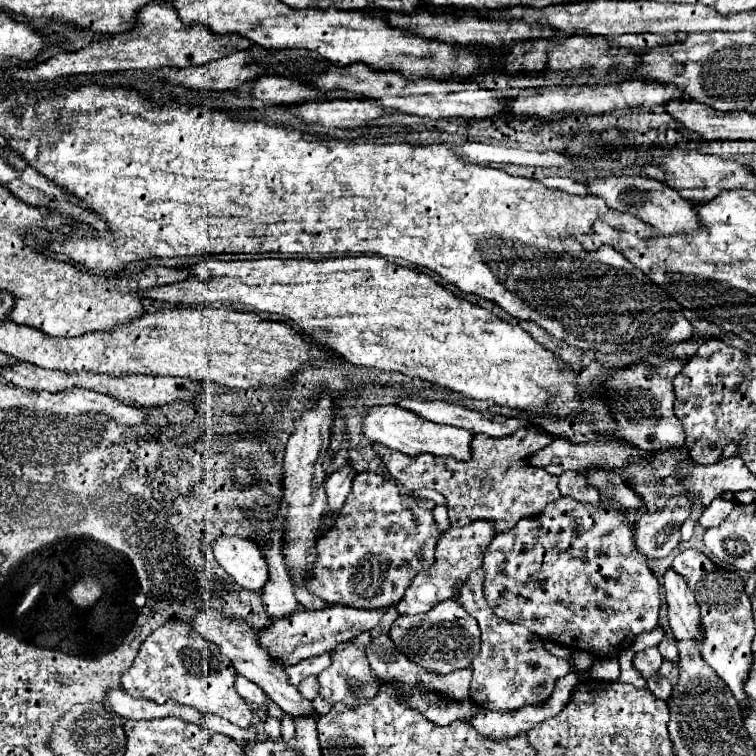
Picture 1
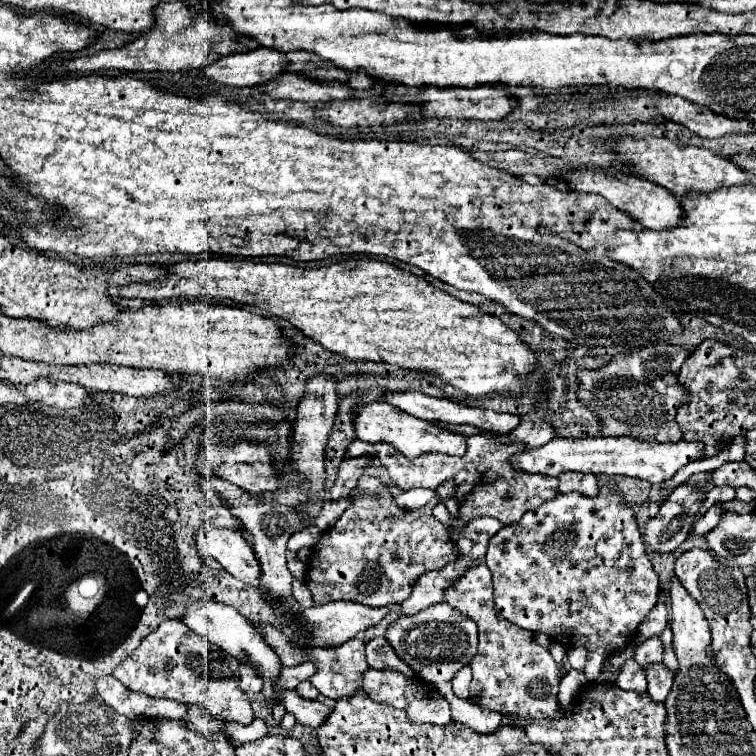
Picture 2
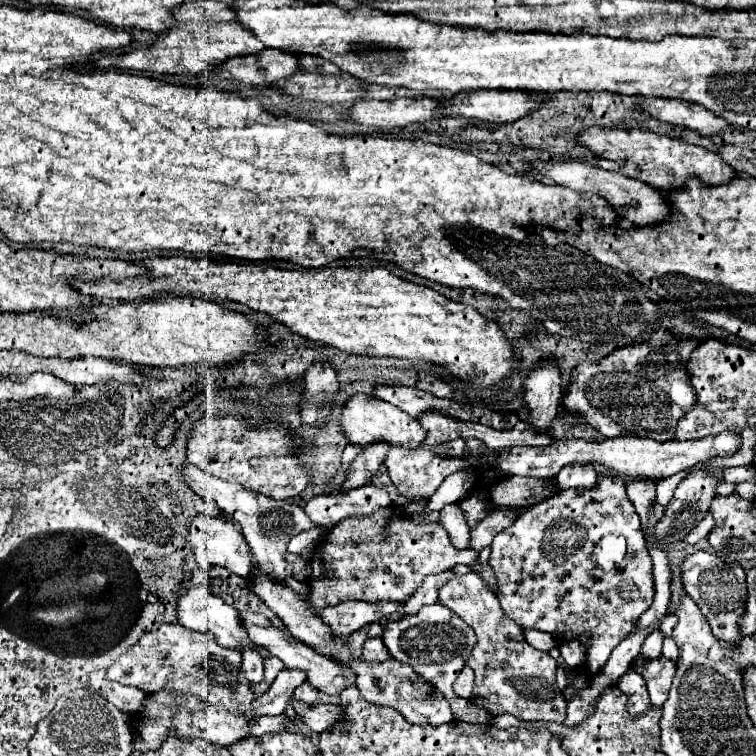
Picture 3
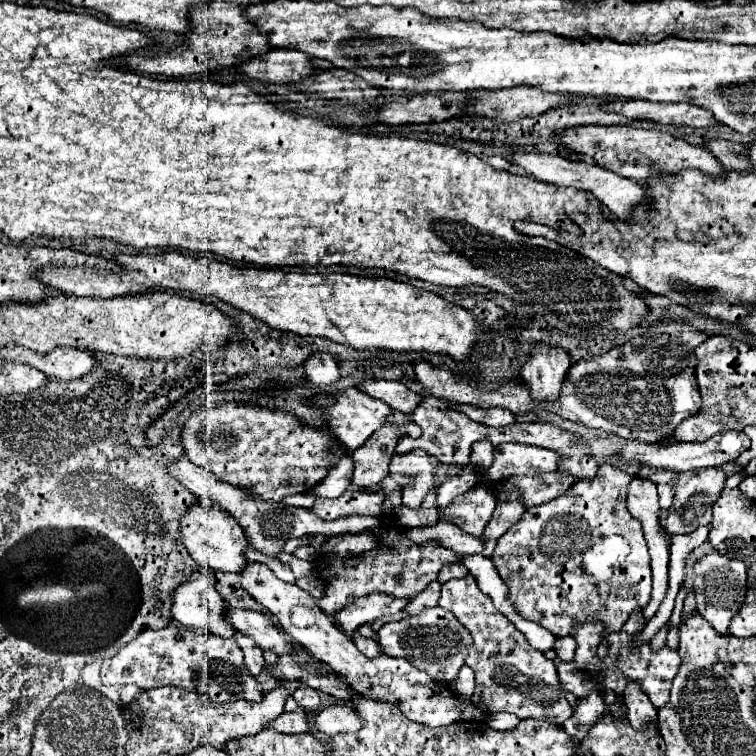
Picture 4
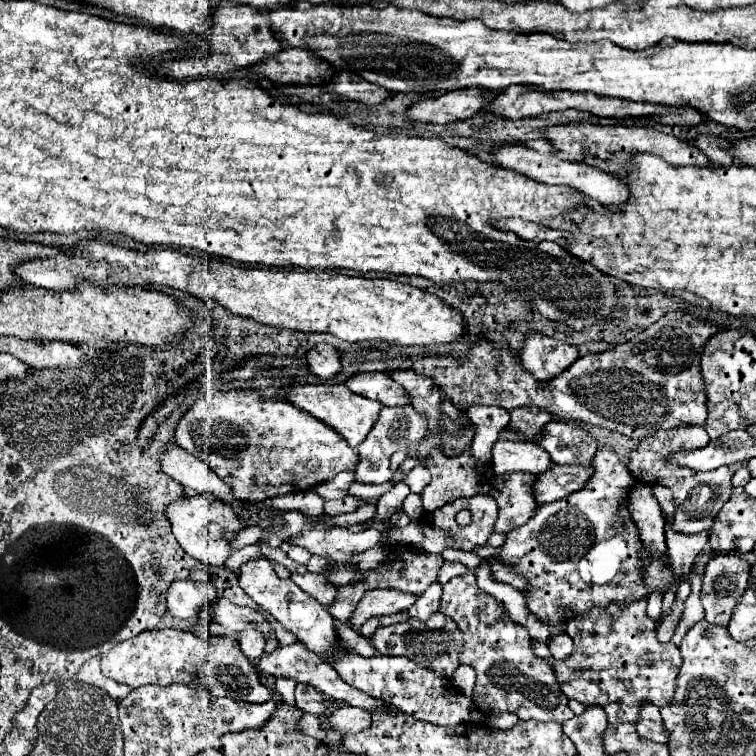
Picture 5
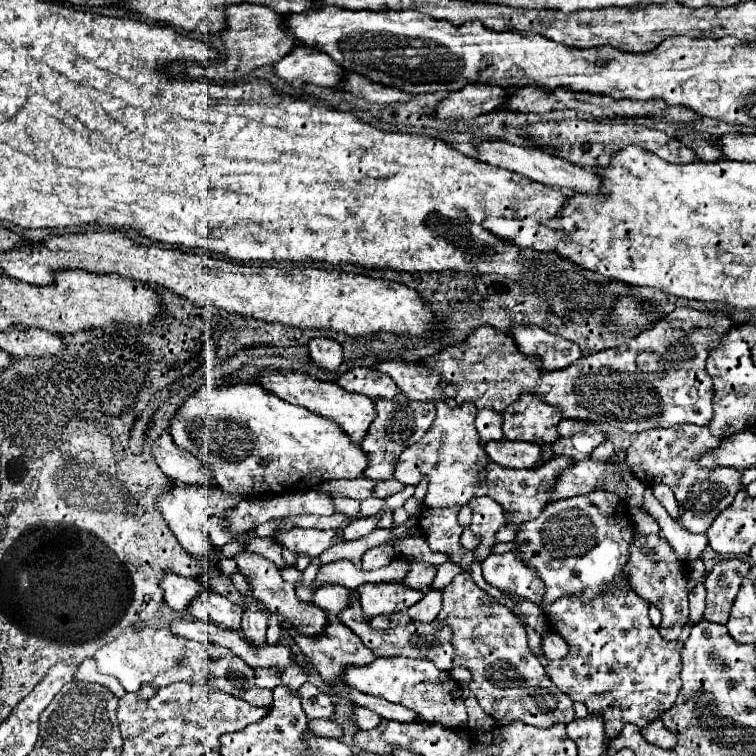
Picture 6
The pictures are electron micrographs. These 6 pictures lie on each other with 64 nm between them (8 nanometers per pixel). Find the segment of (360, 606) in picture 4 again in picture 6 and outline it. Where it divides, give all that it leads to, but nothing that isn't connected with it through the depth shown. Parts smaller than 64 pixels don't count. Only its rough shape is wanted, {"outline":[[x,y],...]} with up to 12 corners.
{"outline":[[400,582],[356,588],[368,618],[408,610],[424,592]]}

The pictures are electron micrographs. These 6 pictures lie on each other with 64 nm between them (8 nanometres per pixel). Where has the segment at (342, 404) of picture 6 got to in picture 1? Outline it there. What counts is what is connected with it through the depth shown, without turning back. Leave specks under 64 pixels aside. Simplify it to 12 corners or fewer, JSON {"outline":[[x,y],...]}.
{"outline":[[374,406],[368,440],[418,456],[468,460],[468,430],[428,422],[398,406]]}

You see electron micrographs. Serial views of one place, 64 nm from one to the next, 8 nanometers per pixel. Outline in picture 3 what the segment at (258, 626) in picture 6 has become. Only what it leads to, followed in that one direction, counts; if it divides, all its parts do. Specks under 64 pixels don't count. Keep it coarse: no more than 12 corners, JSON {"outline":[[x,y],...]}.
{"outline":[[248,648],[242,668],[250,684],[258,684],[264,676],[262,658]]}

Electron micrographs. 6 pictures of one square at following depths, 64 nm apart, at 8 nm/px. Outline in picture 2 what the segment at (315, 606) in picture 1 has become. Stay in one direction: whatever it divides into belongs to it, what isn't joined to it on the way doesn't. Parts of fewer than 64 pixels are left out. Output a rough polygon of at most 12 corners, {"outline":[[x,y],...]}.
{"outline":[[293,580],[292,594],[301,608],[315,605],[302,580]]}

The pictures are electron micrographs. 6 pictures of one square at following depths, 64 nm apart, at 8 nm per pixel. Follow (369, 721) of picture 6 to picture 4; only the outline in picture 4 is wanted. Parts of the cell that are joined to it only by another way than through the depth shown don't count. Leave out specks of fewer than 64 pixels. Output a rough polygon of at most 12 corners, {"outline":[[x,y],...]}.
{"outline":[[332,704],[314,714],[326,736],[358,732],[364,722],[350,704]]}

